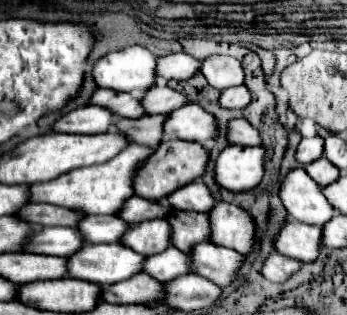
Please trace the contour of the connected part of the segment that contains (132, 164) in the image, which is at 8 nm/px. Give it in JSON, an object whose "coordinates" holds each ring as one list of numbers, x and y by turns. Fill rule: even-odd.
{"coordinates":[[130,144,122,156,110,160,110,164,98,164,98,168,76,168,74,172,66,172,66,176,58,176,58,180,50,180,46,184,32,186,32,202,48,202,66,208,88,208,88,214,118,214,128,198,134,196,134,176,138,170,152,158,156,150,144,144]]}

